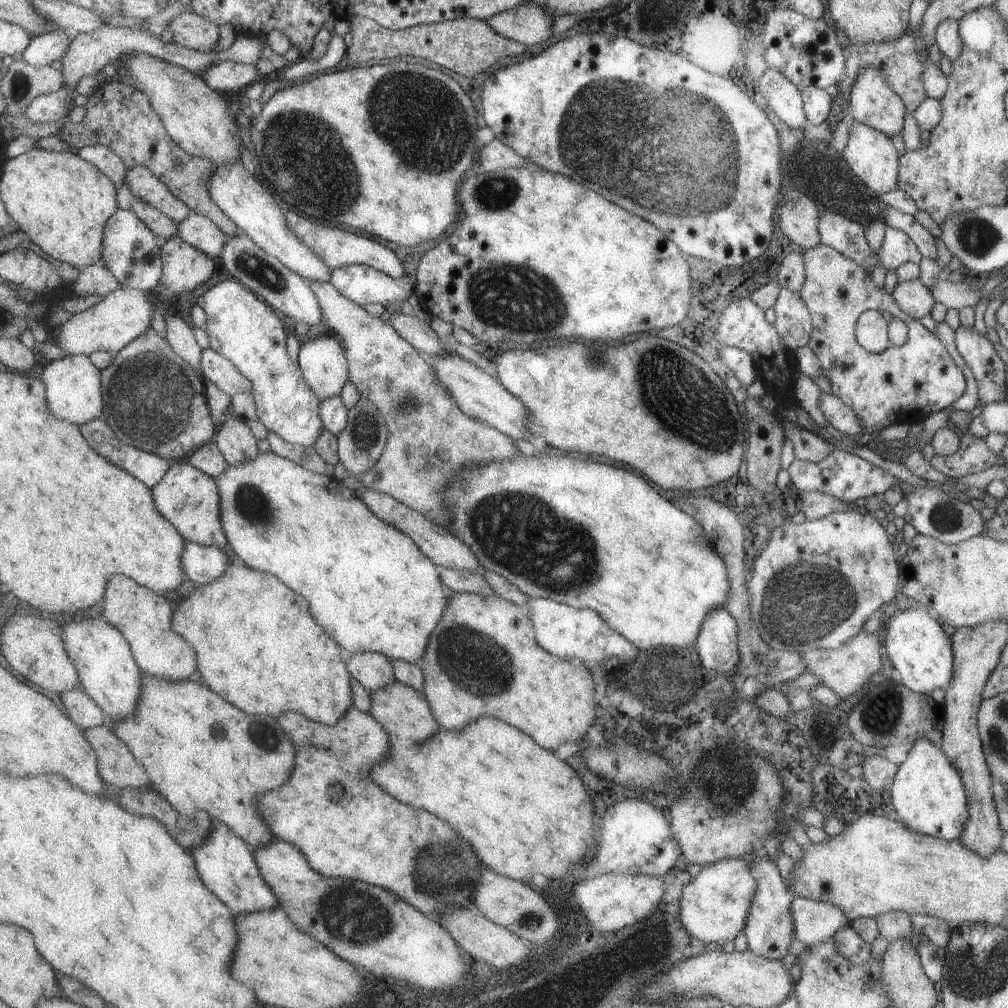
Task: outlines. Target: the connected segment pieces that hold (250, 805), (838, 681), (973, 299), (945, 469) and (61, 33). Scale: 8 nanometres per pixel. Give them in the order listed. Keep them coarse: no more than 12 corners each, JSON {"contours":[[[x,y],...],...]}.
{"contours":[[[142,673],[111,730],[181,814],[253,849],[298,747],[205,684]],[[877,633],[801,652],[805,673],[841,699],[881,668]],[[938,278],[929,286],[934,302],[946,309],[975,308],[983,296],[967,279]],[[955,410],[959,448],[933,454],[929,464],[944,477],[983,472],[999,458],[969,432],[970,412]],[[66,29],[33,37],[22,58],[47,66],[67,56],[72,34]]]}

